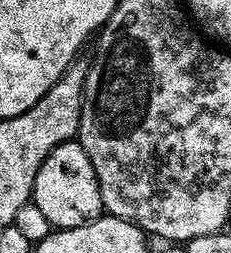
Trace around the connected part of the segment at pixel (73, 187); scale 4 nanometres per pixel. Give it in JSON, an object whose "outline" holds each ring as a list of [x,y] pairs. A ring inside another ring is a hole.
{"outline":[[[79,141],[58,144],[58,148],[54,148],[50,156],[46,156],[34,180],[32,201],[38,204],[48,223],[57,230],[78,228],[101,217],[104,205],[98,188],[98,176],[94,172],[94,164],[90,164],[90,156],[86,156]]]}

